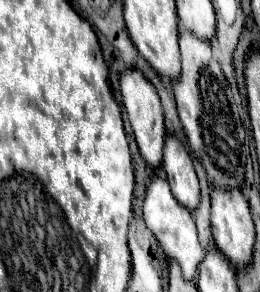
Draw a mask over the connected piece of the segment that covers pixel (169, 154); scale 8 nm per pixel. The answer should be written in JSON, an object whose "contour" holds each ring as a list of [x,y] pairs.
{"contour":[[[174,136],[166,138],[162,168],[166,172],[166,178],[168,178],[168,184],[170,184],[170,190],[172,190],[174,198],[184,208],[194,212],[200,204],[198,178],[196,178],[190,154],[182,146],[182,142]]]}

